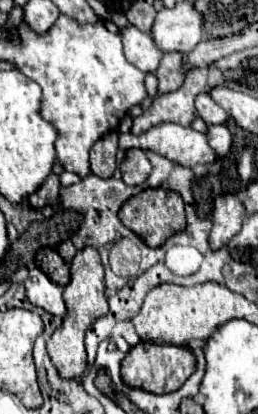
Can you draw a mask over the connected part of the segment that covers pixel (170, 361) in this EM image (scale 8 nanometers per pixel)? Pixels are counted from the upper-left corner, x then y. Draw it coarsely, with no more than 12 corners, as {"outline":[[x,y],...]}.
{"outline":[[140,341],[122,359],[124,383],[170,393],[196,369],[180,345]]}

